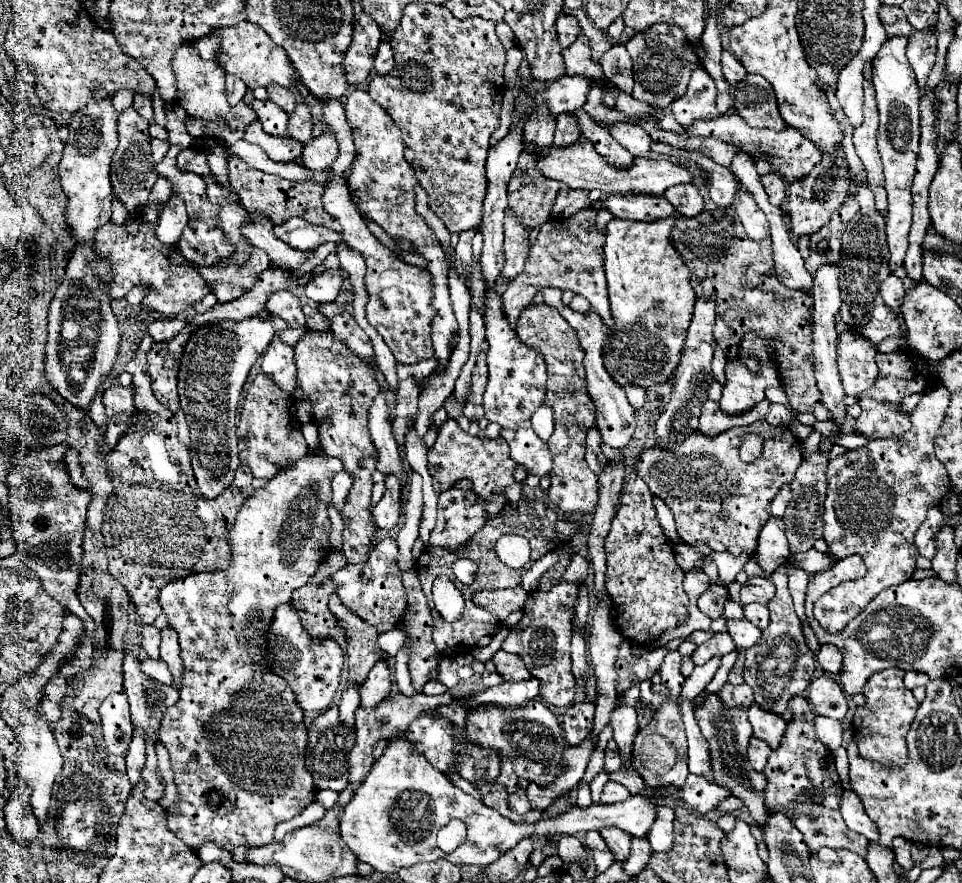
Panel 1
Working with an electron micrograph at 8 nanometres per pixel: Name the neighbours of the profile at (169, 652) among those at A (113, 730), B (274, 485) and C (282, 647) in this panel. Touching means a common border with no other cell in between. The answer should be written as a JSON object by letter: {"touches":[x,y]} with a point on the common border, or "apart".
{"A":"apart","B":{"touches":[179,654]},"C":"apart"}

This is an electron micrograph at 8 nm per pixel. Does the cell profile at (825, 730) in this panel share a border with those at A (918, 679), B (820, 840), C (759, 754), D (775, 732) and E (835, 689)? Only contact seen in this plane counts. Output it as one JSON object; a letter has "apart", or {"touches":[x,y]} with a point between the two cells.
{"A":"apart","B":{"touches":[822,742]},"C":"apart","D":"apart","E":{"touches":[829,717]}}

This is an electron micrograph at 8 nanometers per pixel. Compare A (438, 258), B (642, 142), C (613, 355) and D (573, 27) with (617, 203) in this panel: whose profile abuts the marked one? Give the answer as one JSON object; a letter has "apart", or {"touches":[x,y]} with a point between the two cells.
{"A":"apart","B":"apart","C":{"touches":[644,221]},"D":"apart"}

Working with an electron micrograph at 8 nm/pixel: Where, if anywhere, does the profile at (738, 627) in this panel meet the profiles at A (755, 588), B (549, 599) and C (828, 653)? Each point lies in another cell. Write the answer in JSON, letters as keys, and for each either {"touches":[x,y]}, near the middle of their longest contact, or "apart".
{"A":"apart","B":"apart","C":"apart"}

